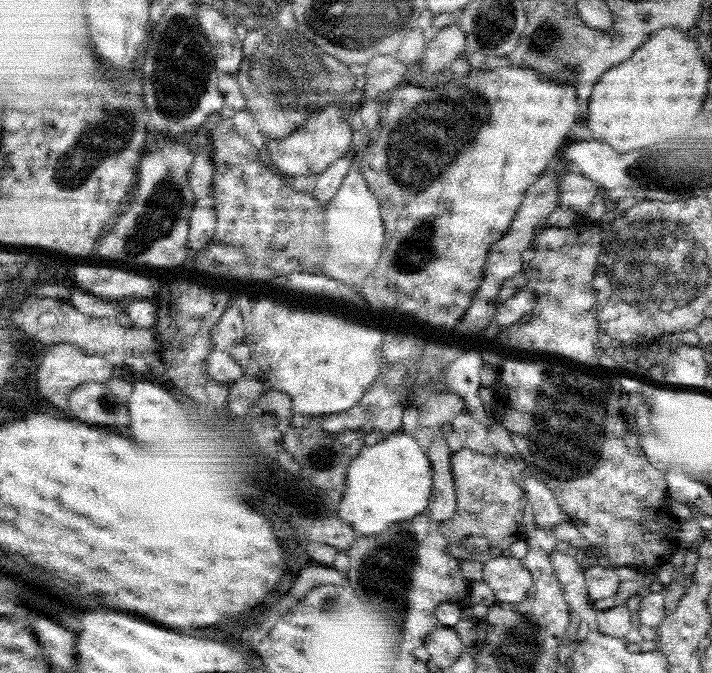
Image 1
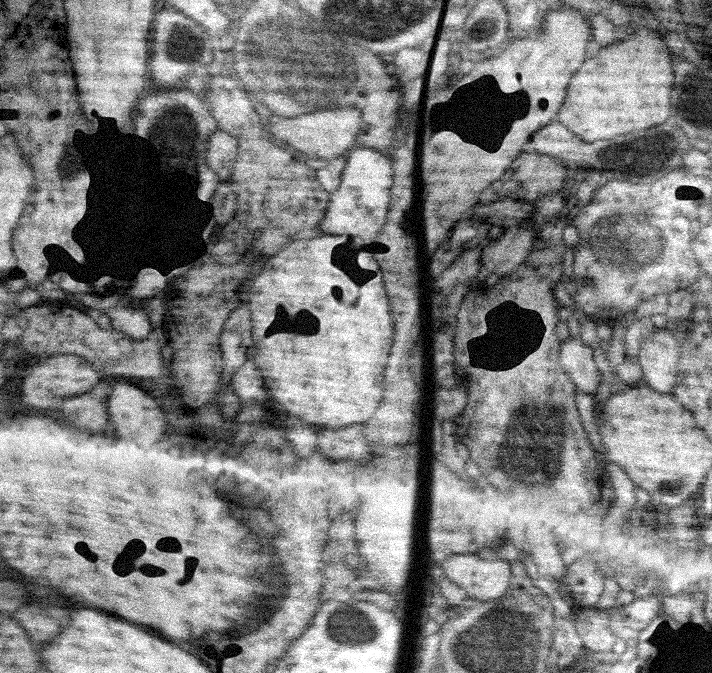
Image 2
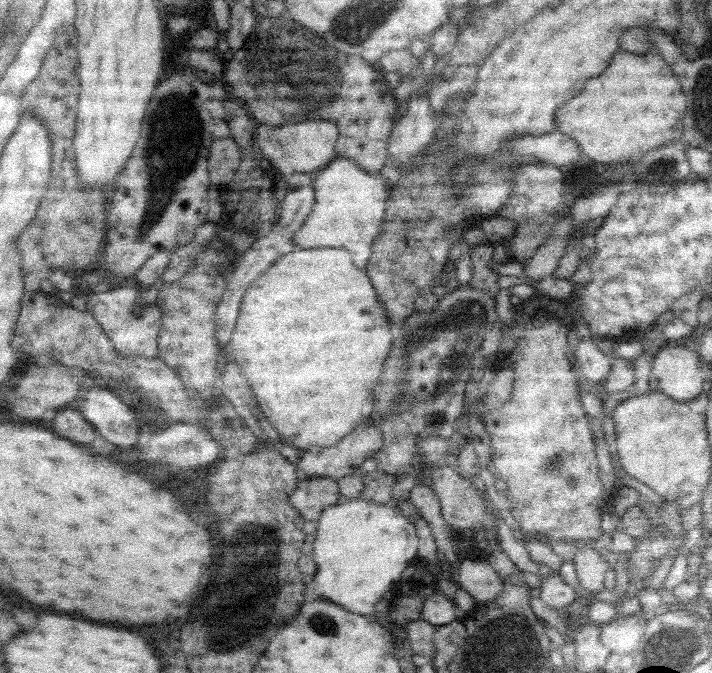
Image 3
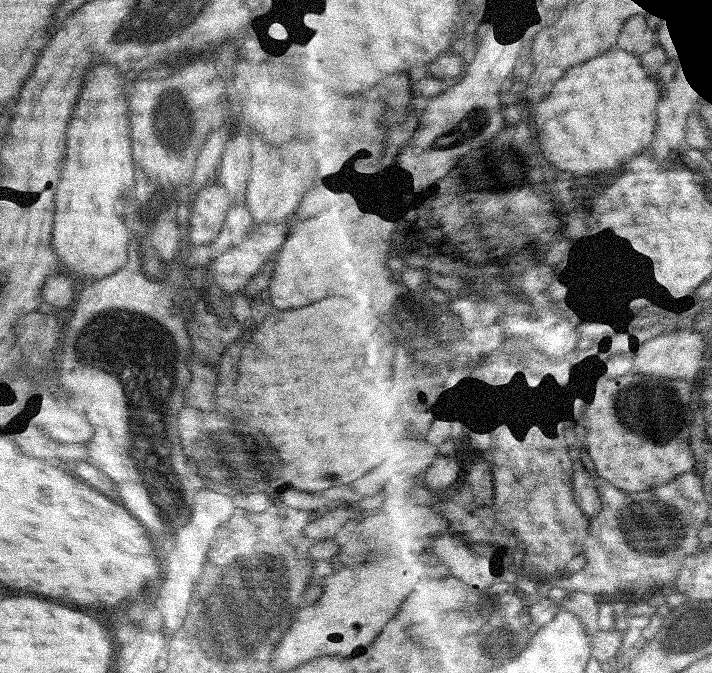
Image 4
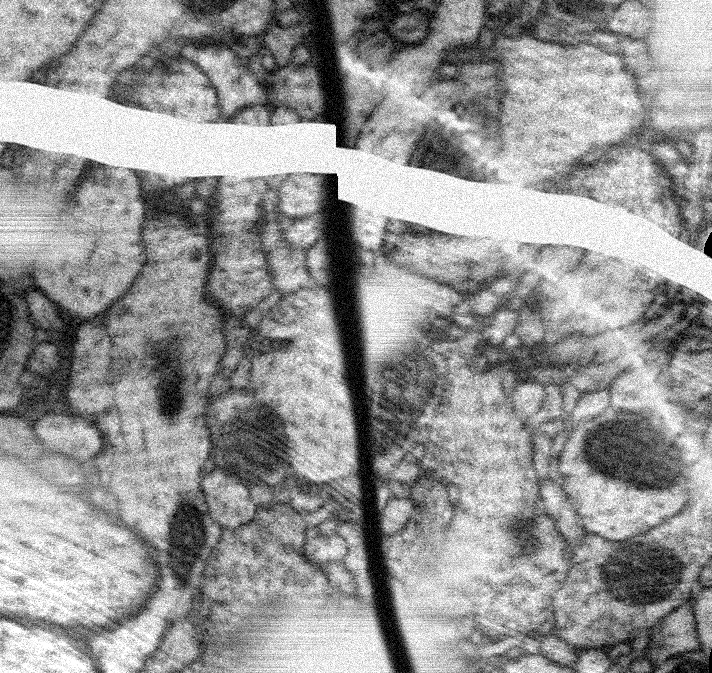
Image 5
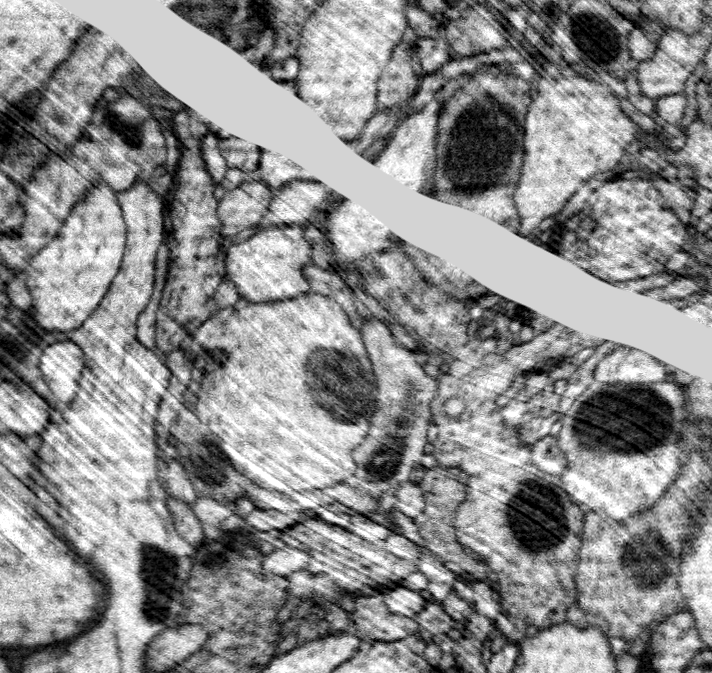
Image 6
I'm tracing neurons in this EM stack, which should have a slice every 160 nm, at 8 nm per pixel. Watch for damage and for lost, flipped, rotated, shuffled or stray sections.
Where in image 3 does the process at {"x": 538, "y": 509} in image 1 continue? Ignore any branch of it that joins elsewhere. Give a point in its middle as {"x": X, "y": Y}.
{"x": 555, "y": 592}

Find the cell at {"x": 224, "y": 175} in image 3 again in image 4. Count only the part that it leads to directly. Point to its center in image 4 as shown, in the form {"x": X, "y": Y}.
{"x": 235, "y": 167}

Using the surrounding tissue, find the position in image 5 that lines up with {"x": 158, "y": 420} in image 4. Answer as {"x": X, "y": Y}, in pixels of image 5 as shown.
{"x": 183, "y": 413}

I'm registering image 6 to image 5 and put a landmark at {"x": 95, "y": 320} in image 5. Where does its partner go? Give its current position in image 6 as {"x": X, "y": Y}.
{"x": 80, "y": 311}

